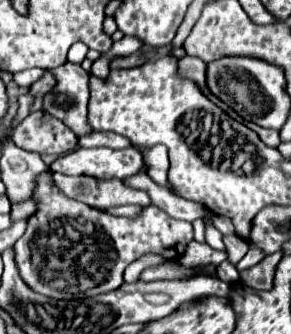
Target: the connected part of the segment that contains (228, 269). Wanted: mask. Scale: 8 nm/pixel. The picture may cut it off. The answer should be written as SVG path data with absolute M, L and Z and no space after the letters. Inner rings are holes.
M230 261L220 263L220 265L218 265L218 269L216 269L216 275L218 275L222 281L228 281L228 283L234 283L234 281L238 281L238 279L240 279L240 275L238 275L236 267L234 267Z

